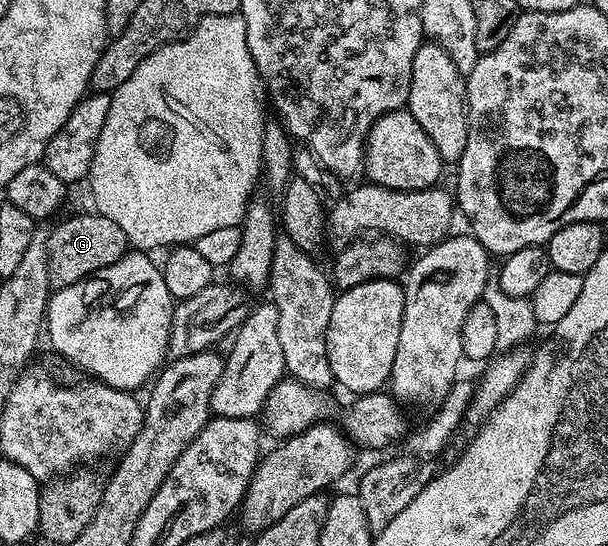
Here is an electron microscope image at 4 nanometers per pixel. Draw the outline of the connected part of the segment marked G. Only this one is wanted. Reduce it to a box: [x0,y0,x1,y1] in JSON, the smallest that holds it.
[48,212,129,290]

